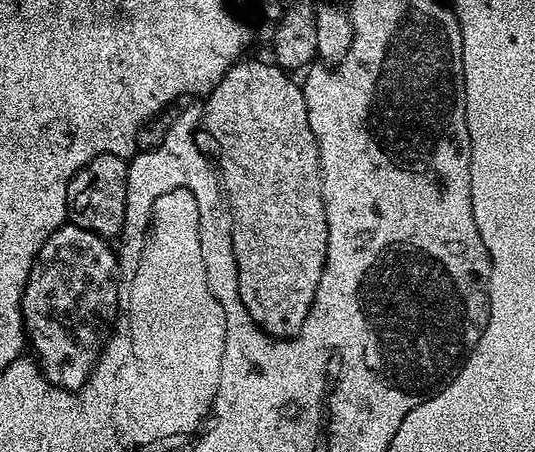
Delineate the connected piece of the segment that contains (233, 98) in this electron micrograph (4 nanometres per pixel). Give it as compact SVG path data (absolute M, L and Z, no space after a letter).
M242 59L230 66L227 74L214 88L208 92L203 104L203 128L209 131L213 144L217 147L215 155L215 167L219 173L221 186L227 201L228 211L231 213L231 247L237 263L237 293L243 302L243 306L251 314L251 318L258 324L268 336L274 338L292 338L303 326L307 314L313 305L313 299L319 286L319 278L325 269L327 258L327 214L325 203L321 193L321 159L319 158L319 146L315 134L309 129L307 118L307 102L302 85L292 80L286 69L277 67L276 63L264 64L261 60Z

